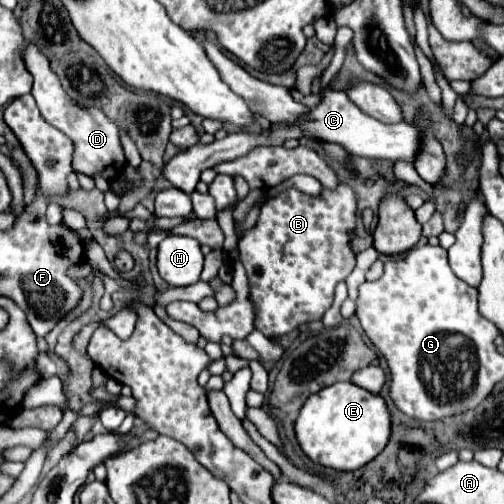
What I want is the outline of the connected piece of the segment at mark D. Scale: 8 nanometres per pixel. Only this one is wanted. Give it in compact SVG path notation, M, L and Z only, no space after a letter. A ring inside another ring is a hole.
M25 43L21 55L23 55L23 63L25 63L27 71L33 75L31 95L35 97L41 115L45 117L47 123L57 127L61 133L65 133L73 141L73 147L75 147L75 151L73 151L73 169L77 173L97 177L101 169L115 163L117 171L121 171L123 165L125 165L125 155L123 155L123 147L121 147L121 141L119 141L117 125L113 125L113 121L109 121L105 117L105 113L101 113L101 111L97 111L93 107L79 107L65 93L65 89L61 87L59 77L51 71L49 59L35 45Z

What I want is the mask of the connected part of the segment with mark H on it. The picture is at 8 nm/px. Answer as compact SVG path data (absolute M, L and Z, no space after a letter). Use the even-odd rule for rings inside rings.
M169 235L159 243L159 275L175 287L187 287L199 281L203 269L203 251L197 239Z

